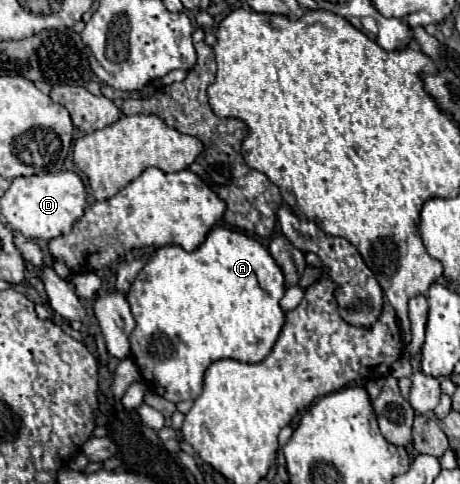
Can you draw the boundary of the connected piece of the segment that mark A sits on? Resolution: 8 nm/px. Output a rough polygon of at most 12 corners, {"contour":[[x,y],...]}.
{"contour":[[217,226],[127,294],[131,352],[177,404],[221,358],[261,362],[285,280]]}

